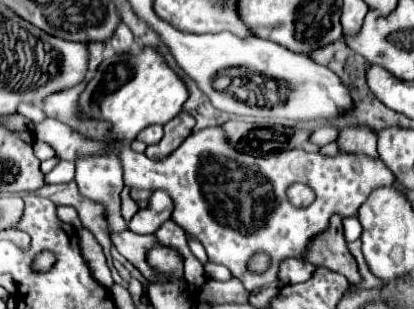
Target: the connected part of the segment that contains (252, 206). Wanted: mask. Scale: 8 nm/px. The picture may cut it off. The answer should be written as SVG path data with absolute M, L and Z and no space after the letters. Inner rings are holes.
M45 118L35 128L37 138L47 142L63 160L75 162L85 156L117 152L123 164L125 186L153 192L165 190L175 206L171 220L203 244L209 262L227 266L247 290L275 282L279 262L289 256L303 256L309 238L323 232L333 214L341 214L343 218L355 216L359 206L371 196L371 190L395 182L395 176L387 170L387 166L383 166L381 160L371 162L369 158L353 154L337 154L333 158L309 154L305 150L289 150L271 158L235 154L235 150L227 146L219 126L191 134L179 150L173 152L173 158L169 156L159 162L149 160L145 153L135 152L131 146L121 142L99 142L85 138L55 118ZM293 182L303 182L315 190L317 198L311 206L295 208L289 204L285 190ZM257 252L265 252L271 258L271 266L265 272L251 272L247 266Z

